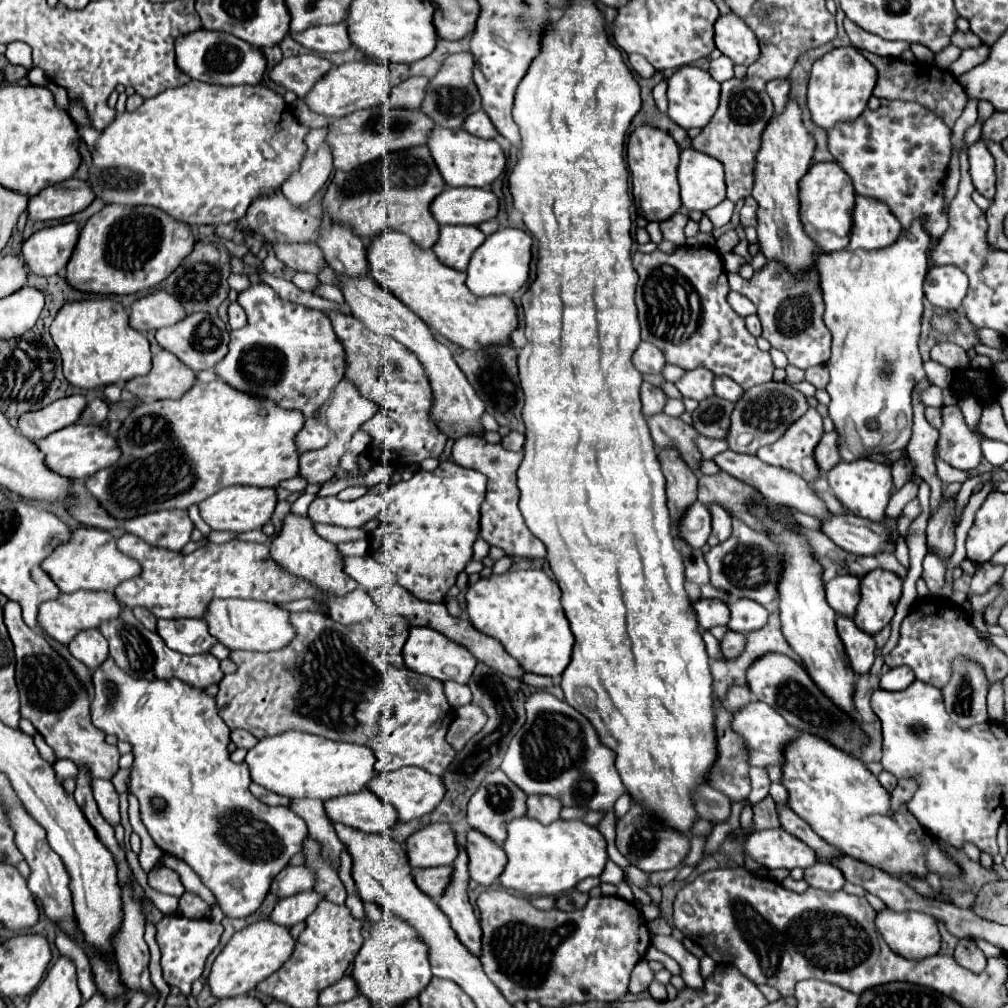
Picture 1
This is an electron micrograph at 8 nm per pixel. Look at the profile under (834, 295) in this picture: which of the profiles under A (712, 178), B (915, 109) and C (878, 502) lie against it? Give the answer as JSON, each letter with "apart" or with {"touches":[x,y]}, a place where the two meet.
{"A":"apart","B":{"touches":[923,227]},"C":{"touches":[854,459]}}

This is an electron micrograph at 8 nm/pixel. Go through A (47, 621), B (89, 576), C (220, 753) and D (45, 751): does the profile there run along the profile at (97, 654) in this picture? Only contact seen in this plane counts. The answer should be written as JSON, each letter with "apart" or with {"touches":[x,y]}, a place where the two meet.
{"A":{"touches":[80,631]},"B":"apart","C":{"touches":[99,664]},"D":"apart"}

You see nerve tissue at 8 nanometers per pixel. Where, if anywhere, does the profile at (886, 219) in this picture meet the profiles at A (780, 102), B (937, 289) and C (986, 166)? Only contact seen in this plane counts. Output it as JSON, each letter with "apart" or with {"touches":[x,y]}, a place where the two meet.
{"A":"apart","B":"apart","C":"apart"}

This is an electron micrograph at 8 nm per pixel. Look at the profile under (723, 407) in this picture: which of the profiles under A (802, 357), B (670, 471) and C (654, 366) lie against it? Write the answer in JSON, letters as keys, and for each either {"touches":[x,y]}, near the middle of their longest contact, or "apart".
{"A":"apart","B":"apart","C":"apart"}

